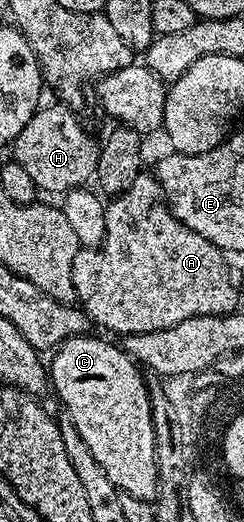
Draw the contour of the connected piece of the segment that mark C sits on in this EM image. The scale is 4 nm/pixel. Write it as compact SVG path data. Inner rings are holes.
M82 335L80 337L68 337L57 346L55 352L52 354L53 366L48 366L47 372L51 378L51 389L57 397L61 400L61 405L64 416L71 419L71 423L75 427L75 431L79 431L79 435L83 439L83 443L87 443L87 448L90 449L91 455L95 455L95 463L99 463L99 467L103 467L103 471L107 475L107 479L111 479L111 483L117 490L127 495L135 495L135 499L140 501L152 502L153 498L157 496L157 468L155 467L154 459L154 439L153 434L153 409L150 405L150 392L145 387L144 381L137 375L139 372L138 366L135 364L132 357L128 353L117 349L109 341L100 341L94 335Z

